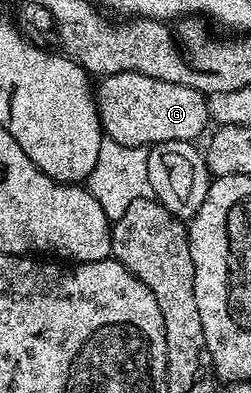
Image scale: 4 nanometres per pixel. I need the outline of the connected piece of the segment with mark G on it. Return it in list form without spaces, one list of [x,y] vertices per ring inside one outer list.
[[[110,73],[104,81],[94,89],[96,107],[100,115],[100,127],[107,140],[117,141],[123,145],[151,147],[163,141],[195,142],[196,136],[210,122],[210,101],[205,94],[199,93],[194,87],[182,83],[166,82],[162,79],[142,73]]]

